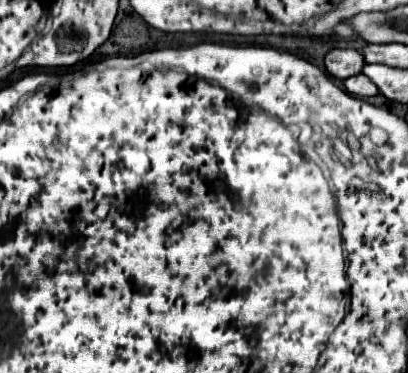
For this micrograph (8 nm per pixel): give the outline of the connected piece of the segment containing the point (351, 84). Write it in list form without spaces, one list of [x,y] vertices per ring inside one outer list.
[[[355,74],[355,76],[349,76],[345,80],[345,88],[349,94],[355,94],[359,98],[369,98],[369,96],[375,96],[379,90],[377,86],[365,76],[365,74]]]

